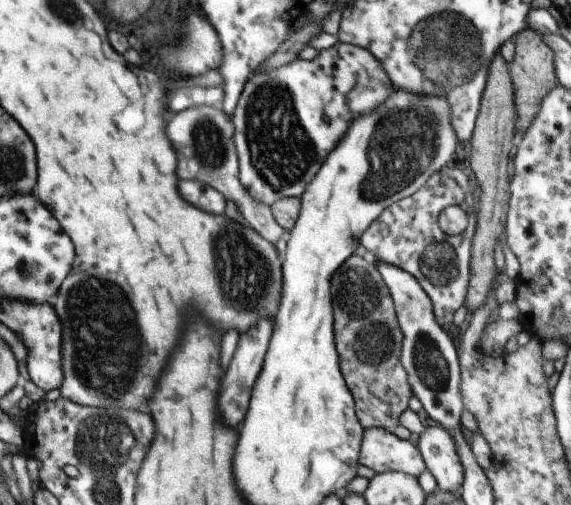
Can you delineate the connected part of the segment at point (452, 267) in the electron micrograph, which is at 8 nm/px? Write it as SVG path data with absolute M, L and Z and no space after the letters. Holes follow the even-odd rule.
M434 173L420 190L417 190L408 198L403 198L388 206L382 214L372 221L372 224L364 231L361 250L372 262L382 261L388 265L394 265L410 273L424 289L424 292L432 301L436 320L443 326L452 323L454 313L465 303L469 280L471 279L471 252L473 236L477 227L477 213L474 208L465 207L465 193L456 181L446 173ZM450 205L462 206L469 216L469 225L460 235L447 235L438 226L438 215L444 208Z

